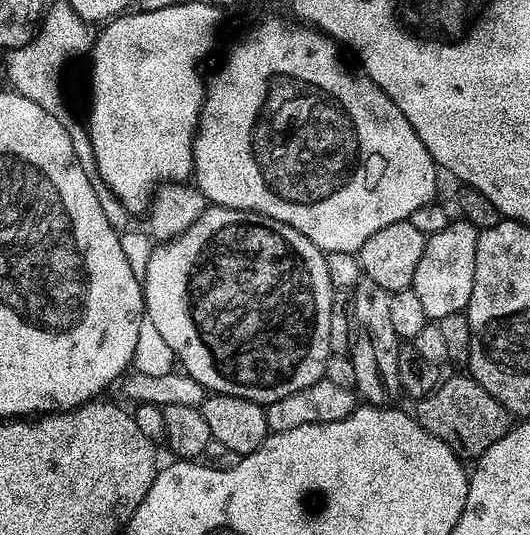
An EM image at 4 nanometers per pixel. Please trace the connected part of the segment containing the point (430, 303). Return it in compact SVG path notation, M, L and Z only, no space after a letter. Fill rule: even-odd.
M449 221L442 232L427 235L422 252L422 260L418 260L418 268L414 270L410 289L416 293L422 309L429 320L439 320L467 311L470 292L474 292L474 252L478 248L478 231L466 221Z

